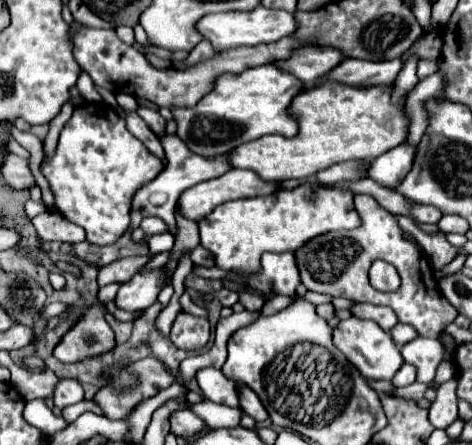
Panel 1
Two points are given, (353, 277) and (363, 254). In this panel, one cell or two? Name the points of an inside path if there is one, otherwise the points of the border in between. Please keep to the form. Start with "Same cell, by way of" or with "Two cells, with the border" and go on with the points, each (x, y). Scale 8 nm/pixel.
Same cell, by way of (356, 266)

